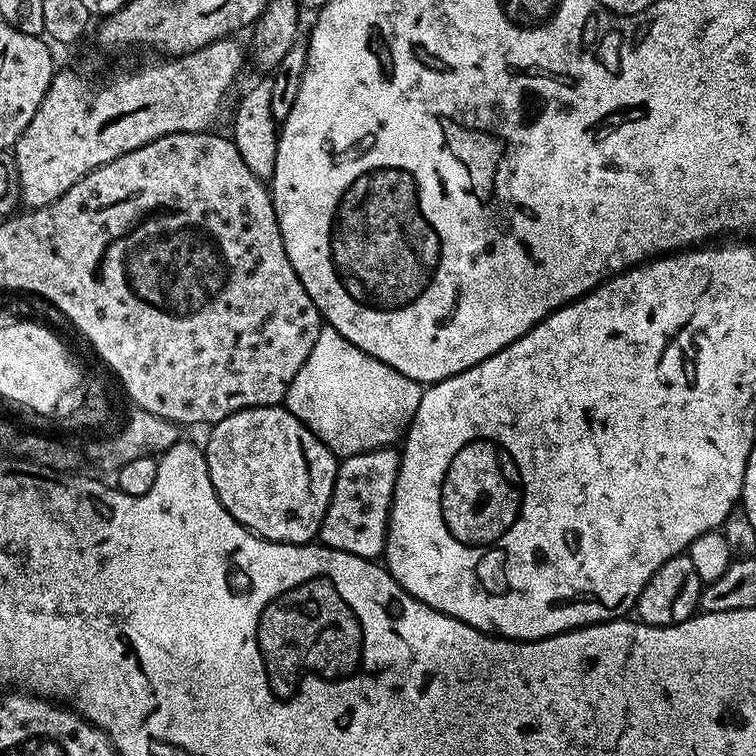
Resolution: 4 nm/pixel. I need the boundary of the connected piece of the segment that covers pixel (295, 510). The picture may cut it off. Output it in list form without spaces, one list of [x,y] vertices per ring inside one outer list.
[[[273,406],[270,408],[247,408],[241,412],[230,414],[218,423],[211,425],[208,444],[203,445],[206,466],[210,470],[210,482],[214,482],[214,494],[218,494],[218,502],[226,506],[228,513],[243,526],[249,528],[255,536],[264,540],[272,540],[276,544],[310,544],[319,537],[322,518],[326,518],[326,510],[330,506],[330,498],[336,481],[338,458],[308,429],[301,420],[294,418],[287,407]]]

